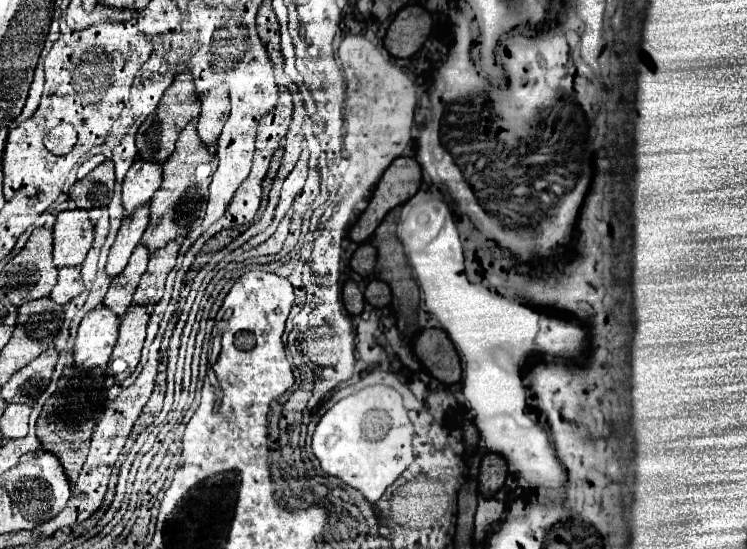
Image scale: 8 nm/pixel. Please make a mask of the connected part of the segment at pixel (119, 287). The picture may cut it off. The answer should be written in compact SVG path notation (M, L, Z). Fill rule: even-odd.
M138 244L128 266L124 268L124 272L112 280L112 284L106 292L106 298L104 298L104 306L114 310L118 316L122 316L128 310L128 306L132 304L132 296L136 292L136 286L138 286L142 274L146 272L148 256L150 256L148 248Z

